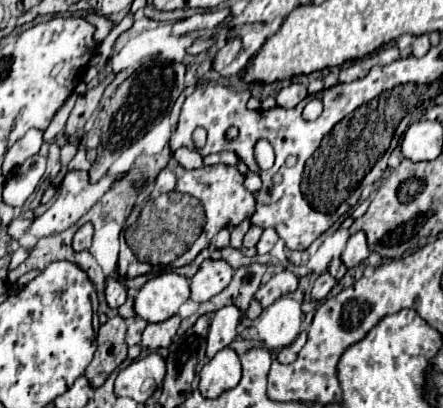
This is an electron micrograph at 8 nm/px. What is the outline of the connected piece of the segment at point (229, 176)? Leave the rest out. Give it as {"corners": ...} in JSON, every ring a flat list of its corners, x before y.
{"corners":[[170,160,168,166,158,174,158,178,154,180,154,188,150,192,150,198,156,198,158,194,162,192,168,192,170,188,178,190,178,192,184,192,184,194,190,194,194,198,198,198,202,204,204,204,204,210,206,210,206,226,204,226,204,232,200,234,200,238,194,242,194,246,182,256,178,258,176,262,172,262,170,266,172,268,180,268,180,266,186,266,190,264,204,248,210,246,212,238,226,226,238,226,242,220,246,218,252,218,254,214,254,206,256,206,256,198,252,192,248,192,244,188,244,176,234,168,234,166,224,166,224,164,216,164,216,166,202,166,198,170,184,170,176,160]]}

